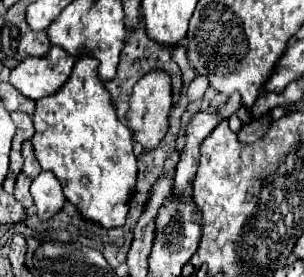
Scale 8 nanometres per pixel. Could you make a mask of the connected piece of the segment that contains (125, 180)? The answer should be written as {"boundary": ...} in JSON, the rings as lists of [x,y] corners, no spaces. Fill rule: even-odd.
{"boundary":[[[90,55],[76,59],[68,81],[56,93],[36,101],[32,119],[36,129],[32,137],[34,155],[44,169],[30,187],[38,217],[48,221],[68,199],[86,219],[92,219],[106,229],[122,227],[136,185],[134,139],[132,131],[128,131],[116,115],[112,97],[98,77],[96,59]]]}

